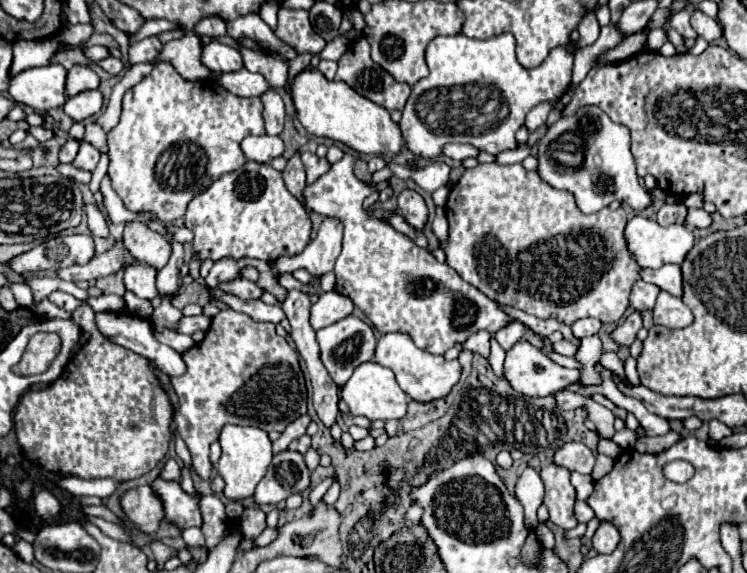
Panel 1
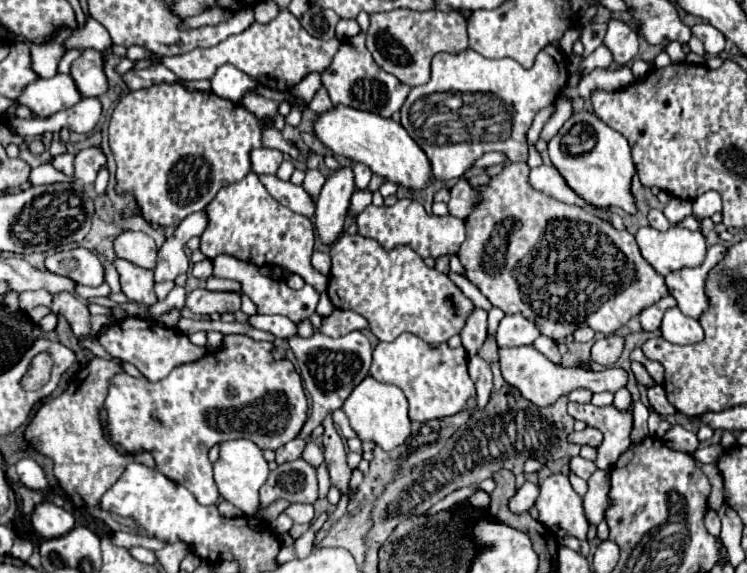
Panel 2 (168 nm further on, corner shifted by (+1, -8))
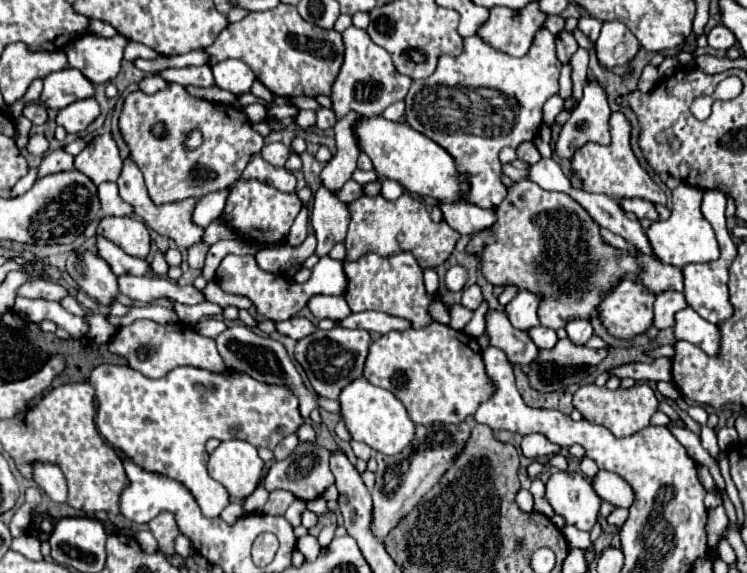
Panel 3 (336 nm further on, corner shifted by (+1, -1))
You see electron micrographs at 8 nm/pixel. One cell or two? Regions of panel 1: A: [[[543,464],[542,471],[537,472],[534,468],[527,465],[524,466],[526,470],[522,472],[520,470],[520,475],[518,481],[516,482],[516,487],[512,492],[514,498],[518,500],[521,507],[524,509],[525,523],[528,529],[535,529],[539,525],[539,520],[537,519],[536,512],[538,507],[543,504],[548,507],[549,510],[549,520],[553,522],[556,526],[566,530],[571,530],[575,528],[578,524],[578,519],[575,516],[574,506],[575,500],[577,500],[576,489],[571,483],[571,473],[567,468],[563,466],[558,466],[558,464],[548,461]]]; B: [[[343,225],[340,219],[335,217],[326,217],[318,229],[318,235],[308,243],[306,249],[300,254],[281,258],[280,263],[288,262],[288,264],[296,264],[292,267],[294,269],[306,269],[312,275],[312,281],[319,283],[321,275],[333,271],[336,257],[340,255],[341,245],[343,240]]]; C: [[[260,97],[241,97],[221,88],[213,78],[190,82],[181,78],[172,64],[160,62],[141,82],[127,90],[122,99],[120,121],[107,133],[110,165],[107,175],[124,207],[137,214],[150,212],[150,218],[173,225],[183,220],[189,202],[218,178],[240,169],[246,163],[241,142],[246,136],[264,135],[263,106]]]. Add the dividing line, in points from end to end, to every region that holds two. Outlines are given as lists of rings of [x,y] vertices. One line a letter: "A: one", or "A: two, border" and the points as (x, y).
A: two, border (539, 473), (544, 486), (543, 502)
B: one
C: one

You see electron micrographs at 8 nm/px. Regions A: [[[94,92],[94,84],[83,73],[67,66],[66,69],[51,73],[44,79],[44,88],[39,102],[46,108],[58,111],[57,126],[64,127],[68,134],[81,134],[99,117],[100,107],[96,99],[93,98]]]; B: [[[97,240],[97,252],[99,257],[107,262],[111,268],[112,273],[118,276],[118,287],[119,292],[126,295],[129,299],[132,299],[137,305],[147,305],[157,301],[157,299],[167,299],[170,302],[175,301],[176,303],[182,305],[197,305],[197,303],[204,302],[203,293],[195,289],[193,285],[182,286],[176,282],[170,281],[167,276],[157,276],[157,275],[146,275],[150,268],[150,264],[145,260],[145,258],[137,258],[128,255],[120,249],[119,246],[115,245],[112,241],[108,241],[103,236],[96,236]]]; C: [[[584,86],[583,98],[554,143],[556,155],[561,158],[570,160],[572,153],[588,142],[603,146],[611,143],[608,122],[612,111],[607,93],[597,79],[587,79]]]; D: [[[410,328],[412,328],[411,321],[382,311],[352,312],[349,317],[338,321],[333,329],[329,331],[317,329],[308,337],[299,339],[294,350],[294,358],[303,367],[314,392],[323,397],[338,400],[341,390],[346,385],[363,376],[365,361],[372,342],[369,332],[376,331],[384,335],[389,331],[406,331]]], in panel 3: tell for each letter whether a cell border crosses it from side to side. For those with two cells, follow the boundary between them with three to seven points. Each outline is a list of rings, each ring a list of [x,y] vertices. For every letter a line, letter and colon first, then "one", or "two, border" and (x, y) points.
A: two, border (92, 97), (75, 100), (58, 111)
B: two, border (145, 275), (121, 274), (118, 276)
C: one
D: two, border (337, 325), (346, 328), (364, 328), (368, 332)

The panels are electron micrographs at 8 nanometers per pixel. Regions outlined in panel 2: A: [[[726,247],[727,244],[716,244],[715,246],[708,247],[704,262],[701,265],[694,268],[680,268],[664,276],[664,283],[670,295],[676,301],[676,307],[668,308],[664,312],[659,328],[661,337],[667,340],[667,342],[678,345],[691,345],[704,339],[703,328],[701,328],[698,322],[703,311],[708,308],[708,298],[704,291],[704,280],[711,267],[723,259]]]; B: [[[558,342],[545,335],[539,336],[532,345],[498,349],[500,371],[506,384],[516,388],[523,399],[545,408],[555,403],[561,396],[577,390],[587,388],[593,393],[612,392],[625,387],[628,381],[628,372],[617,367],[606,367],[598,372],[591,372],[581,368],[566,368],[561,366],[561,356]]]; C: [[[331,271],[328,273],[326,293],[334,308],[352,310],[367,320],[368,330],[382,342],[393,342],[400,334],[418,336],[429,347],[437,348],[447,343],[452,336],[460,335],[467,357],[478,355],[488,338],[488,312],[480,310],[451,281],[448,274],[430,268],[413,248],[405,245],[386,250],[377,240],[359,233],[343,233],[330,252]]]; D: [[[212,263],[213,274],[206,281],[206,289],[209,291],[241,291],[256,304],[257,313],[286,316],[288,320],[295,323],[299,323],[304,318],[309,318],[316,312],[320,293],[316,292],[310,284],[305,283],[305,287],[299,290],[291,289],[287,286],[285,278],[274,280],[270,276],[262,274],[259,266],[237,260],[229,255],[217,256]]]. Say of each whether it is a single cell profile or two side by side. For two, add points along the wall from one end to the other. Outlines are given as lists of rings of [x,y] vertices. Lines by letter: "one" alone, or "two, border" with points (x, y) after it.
A: two, border (675, 307), (685, 315), (697, 319)
B: two, border (531, 345), (553, 362), (559, 364)
C: two, border (476, 307), (466, 320), (460, 335)
D: two, border (212, 274), (214, 277), (234, 279), (241, 286), (241, 290)

